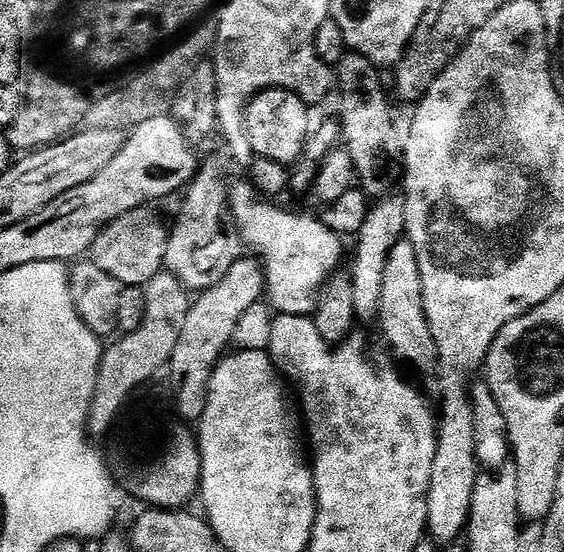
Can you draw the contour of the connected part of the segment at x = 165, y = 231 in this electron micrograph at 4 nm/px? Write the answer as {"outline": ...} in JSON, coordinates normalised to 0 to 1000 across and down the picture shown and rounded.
{"outline":[[[257,375],[239,379],[223,389],[216,389],[209,399],[200,400],[190,415],[177,426],[177,435],[170,437],[160,453],[161,464],[174,469],[174,478],[188,498],[209,505],[213,514],[225,518],[261,520],[275,502],[293,486],[291,471],[298,455],[300,409],[291,409],[291,400],[275,386],[275,377]]]}

